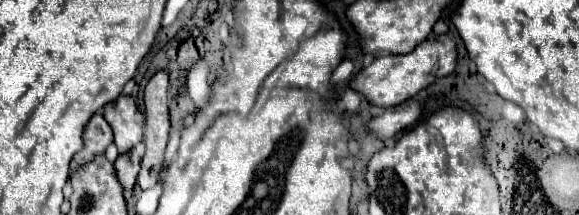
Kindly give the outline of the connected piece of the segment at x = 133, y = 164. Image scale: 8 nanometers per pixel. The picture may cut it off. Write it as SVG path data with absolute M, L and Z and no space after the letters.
M131 150L131 152L127 152L115 160L115 174L117 174L119 184L123 186L125 198L127 198L127 194L131 194L131 190L135 186L135 178L139 172L139 160L141 158L139 158L137 150Z

